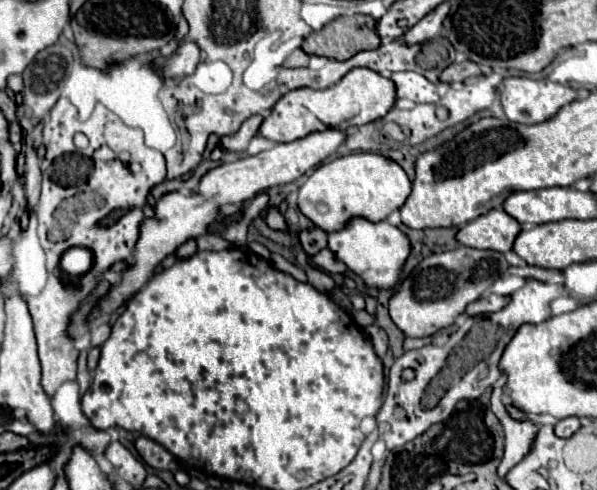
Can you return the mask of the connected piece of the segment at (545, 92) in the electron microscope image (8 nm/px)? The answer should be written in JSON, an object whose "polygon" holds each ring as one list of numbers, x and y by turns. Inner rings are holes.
{"polygon":[[513,76,513,78,503,78,499,86,499,96,501,96,501,106,505,116,511,122,521,122,521,124,539,124,545,122,547,118,555,116,563,104,573,102,575,90,569,88,567,84,551,82,551,80,533,80,533,78,523,78,523,76]]}

